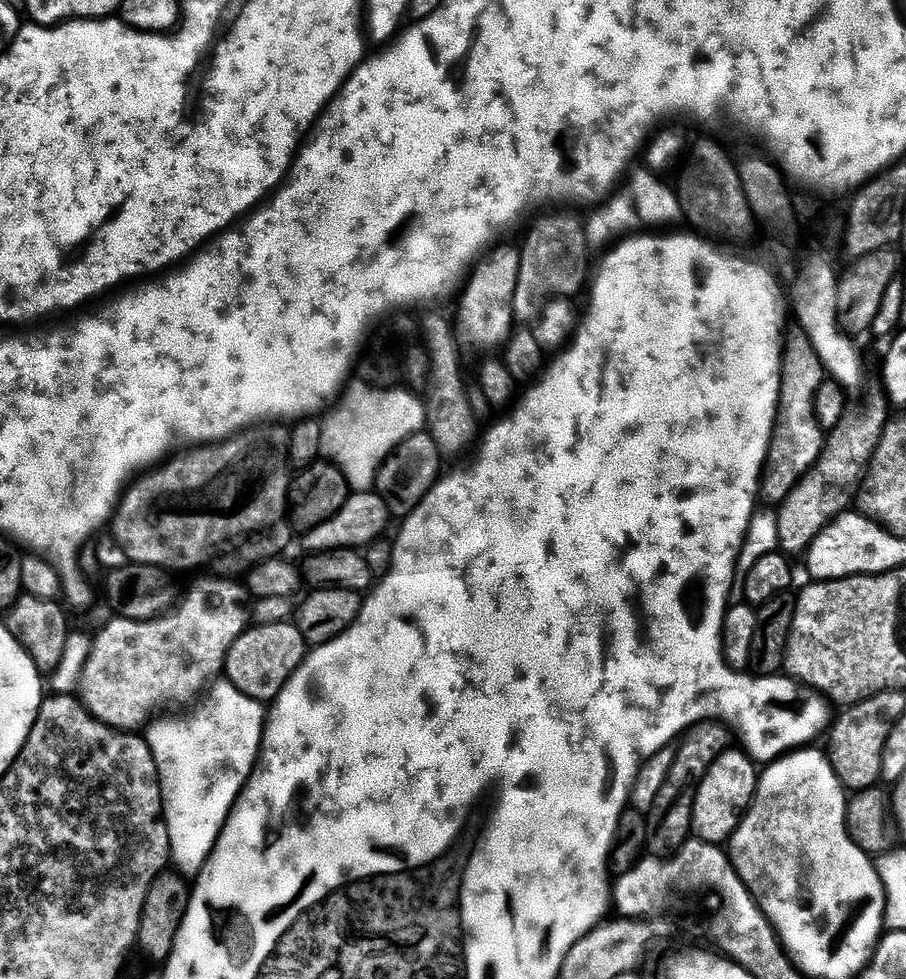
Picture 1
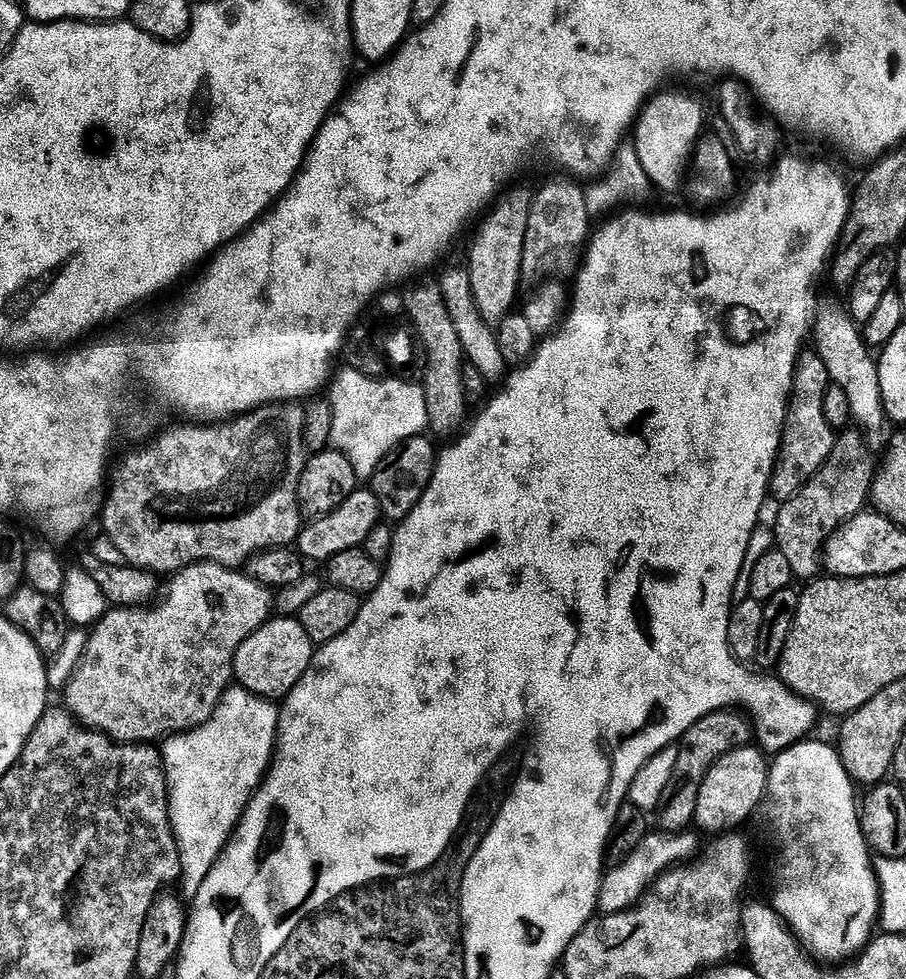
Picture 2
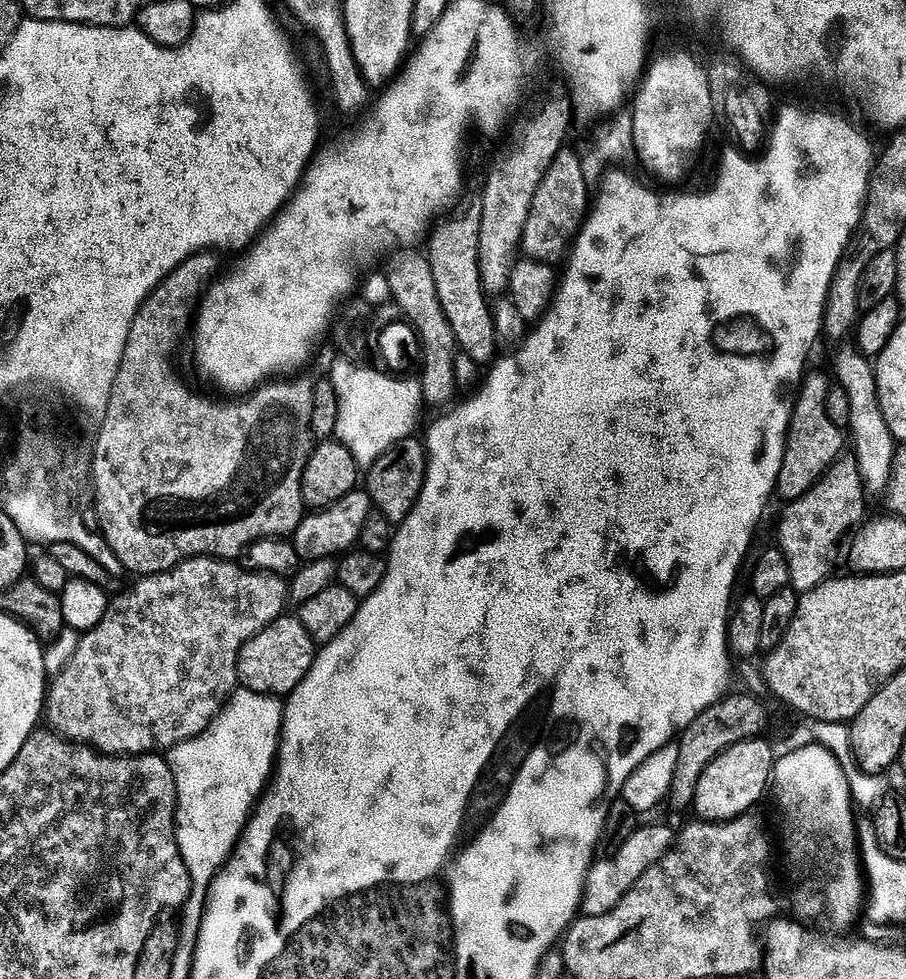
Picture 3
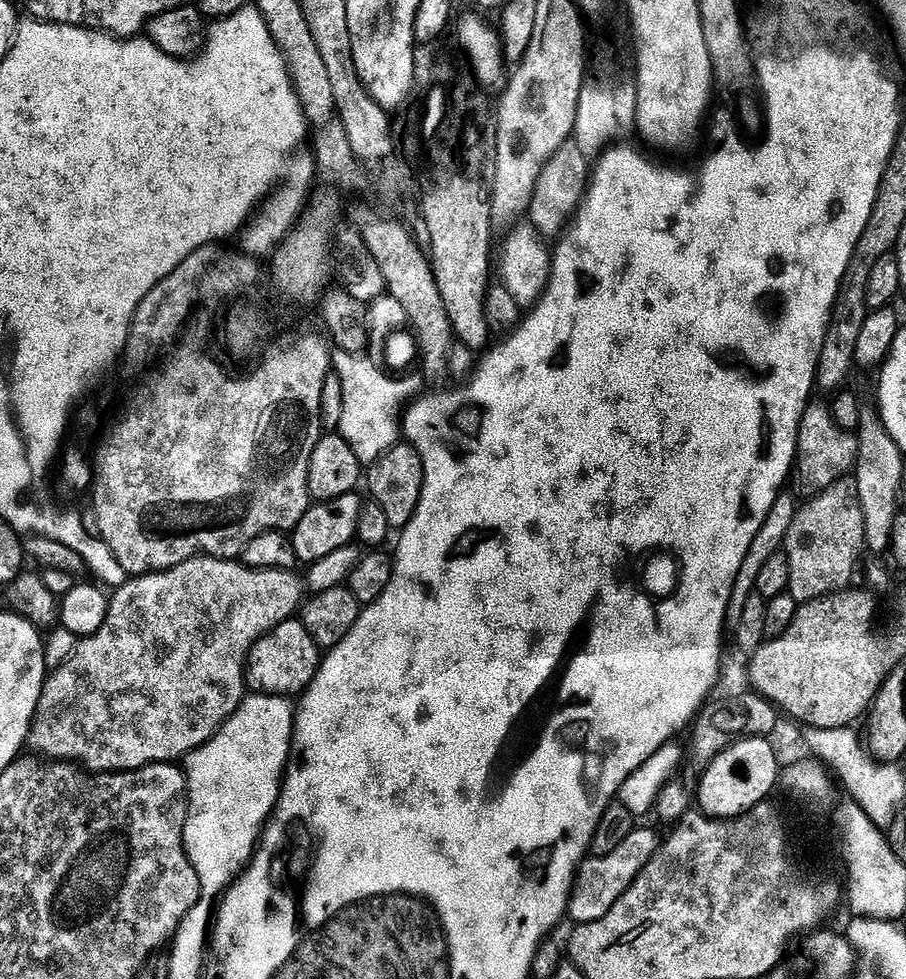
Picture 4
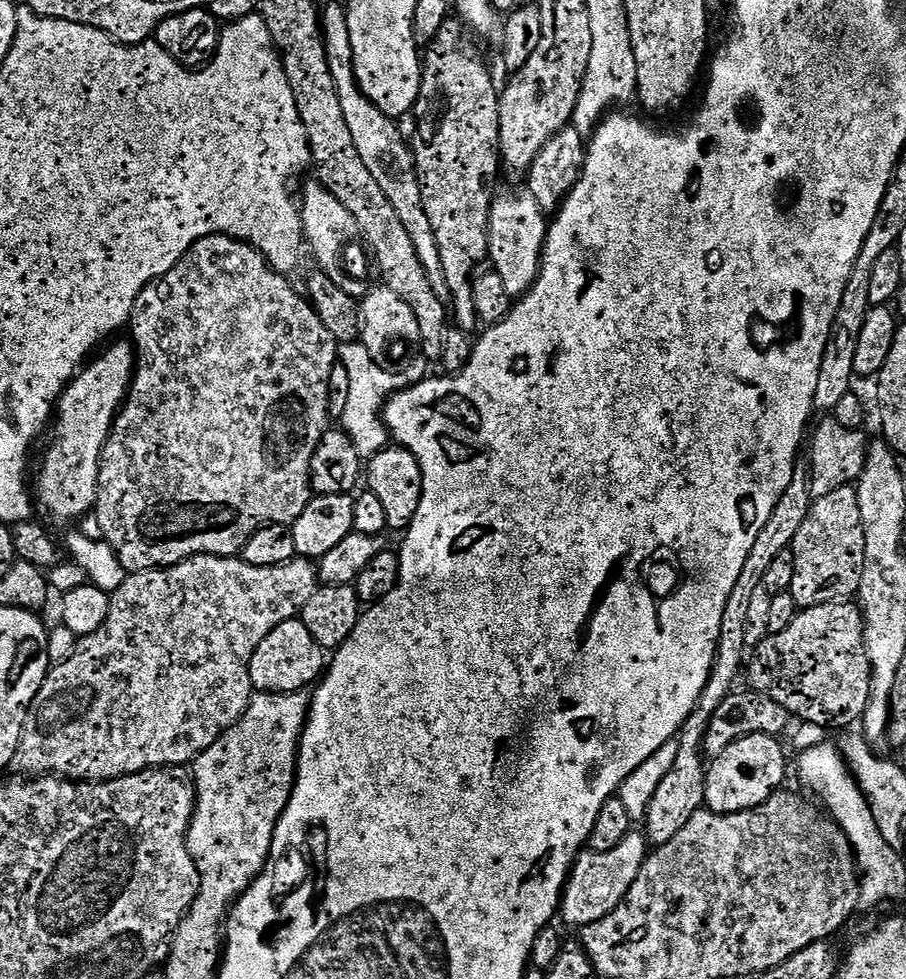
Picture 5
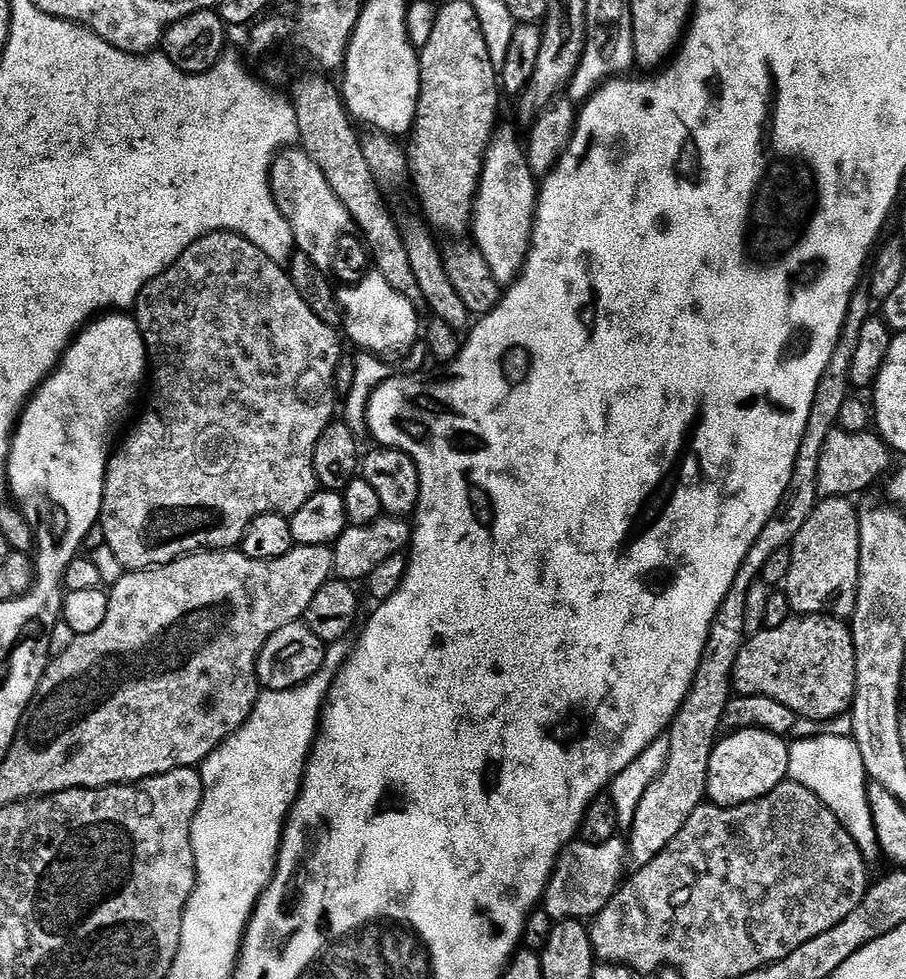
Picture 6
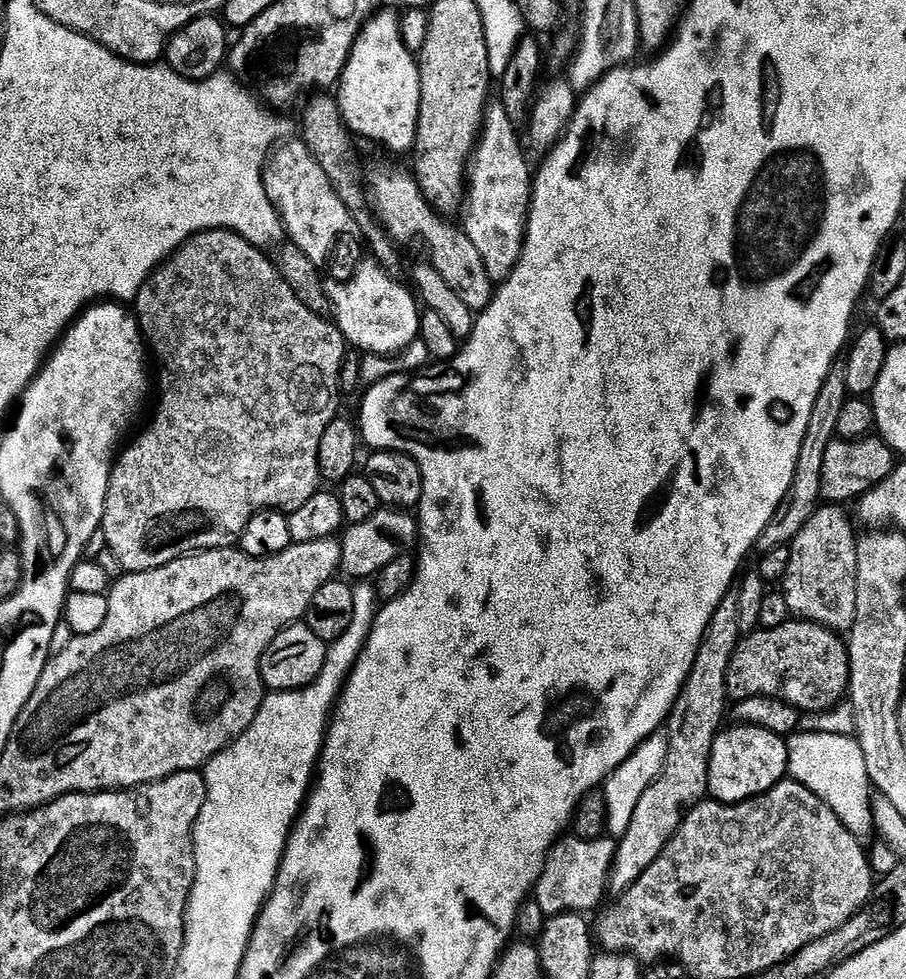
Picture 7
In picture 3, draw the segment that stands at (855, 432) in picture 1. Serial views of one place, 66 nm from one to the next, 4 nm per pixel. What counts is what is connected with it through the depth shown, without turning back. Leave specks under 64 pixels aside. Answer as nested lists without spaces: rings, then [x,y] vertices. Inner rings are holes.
[[[840,455],[815,483],[806,494],[787,505],[788,509],[780,520],[778,547],[790,566],[791,587],[800,594],[814,590],[833,575],[836,546],[844,535],[847,537],[865,519],[866,489],[855,455]]]

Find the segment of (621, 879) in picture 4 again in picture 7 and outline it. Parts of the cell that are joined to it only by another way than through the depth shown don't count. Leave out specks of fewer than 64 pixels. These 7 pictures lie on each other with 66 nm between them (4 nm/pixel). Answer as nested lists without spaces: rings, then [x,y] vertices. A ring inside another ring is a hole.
[[[571,834],[553,844],[544,859],[544,868],[536,879],[534,889],[534,899],[544,911],[545,917],[557,916],[562,912],[588,914],[591,908],[601,907],[600,899],[610,882],[616,845],[617,841],[612,838],[583,840]]]

